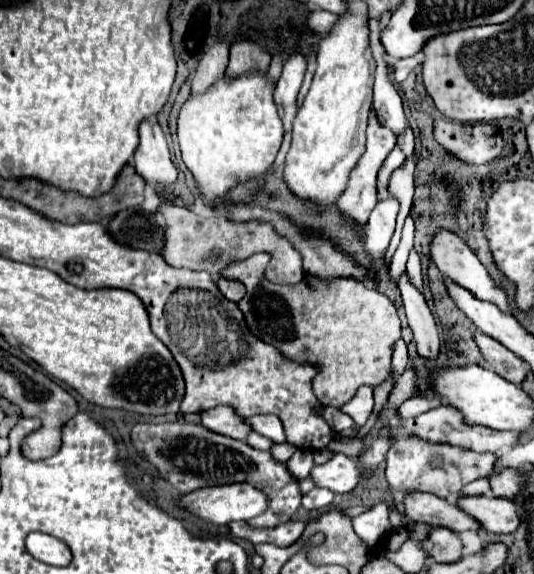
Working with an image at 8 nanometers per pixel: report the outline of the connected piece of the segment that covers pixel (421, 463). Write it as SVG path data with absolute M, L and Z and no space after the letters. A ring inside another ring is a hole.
M396 441L388 451L386 479L392 491L426 491L436 497L458 497L462 487L492 473L496 455L470 453L452 445L430 445L426 441Z

